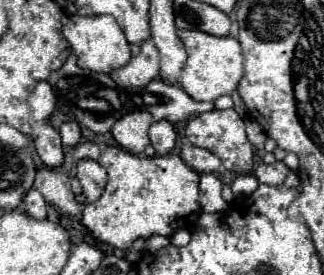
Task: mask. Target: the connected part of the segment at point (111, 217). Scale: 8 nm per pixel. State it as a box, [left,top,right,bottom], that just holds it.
[84,146,202,250]

